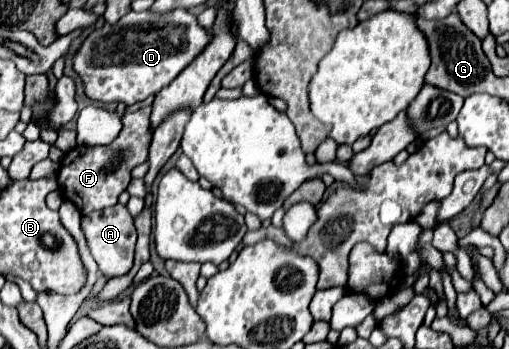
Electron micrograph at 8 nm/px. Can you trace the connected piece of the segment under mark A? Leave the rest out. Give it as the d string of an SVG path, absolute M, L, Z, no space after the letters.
M117 203L113 207L103 209L103 211L93 211L81 219L81 229L89 241L91 255L97 261L103 275L119 277L119 275L129 273L129 269L133 267L133 251L135 251L137 233L135 233L133 217L129 215L127 207Z

